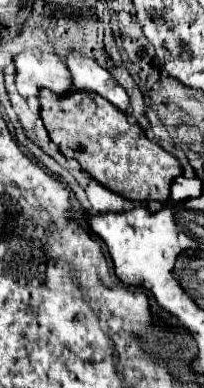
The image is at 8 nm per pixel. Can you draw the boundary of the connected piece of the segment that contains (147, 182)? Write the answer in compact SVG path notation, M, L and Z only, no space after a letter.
M40 91L40 105L40 115L50 139L60 147L66 159L76 159L100 185L138 203L168 201L172 181L182 175L178 159L150 141L140 125L128 123L126 115L108 99L84 91L70 91L60 97L50 91Z

